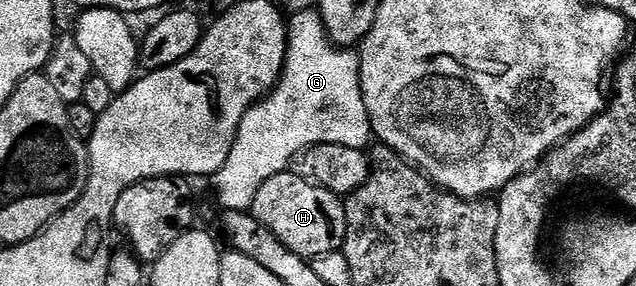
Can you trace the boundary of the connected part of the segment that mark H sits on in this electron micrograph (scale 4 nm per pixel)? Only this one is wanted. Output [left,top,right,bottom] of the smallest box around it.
[250,169,347,261]

